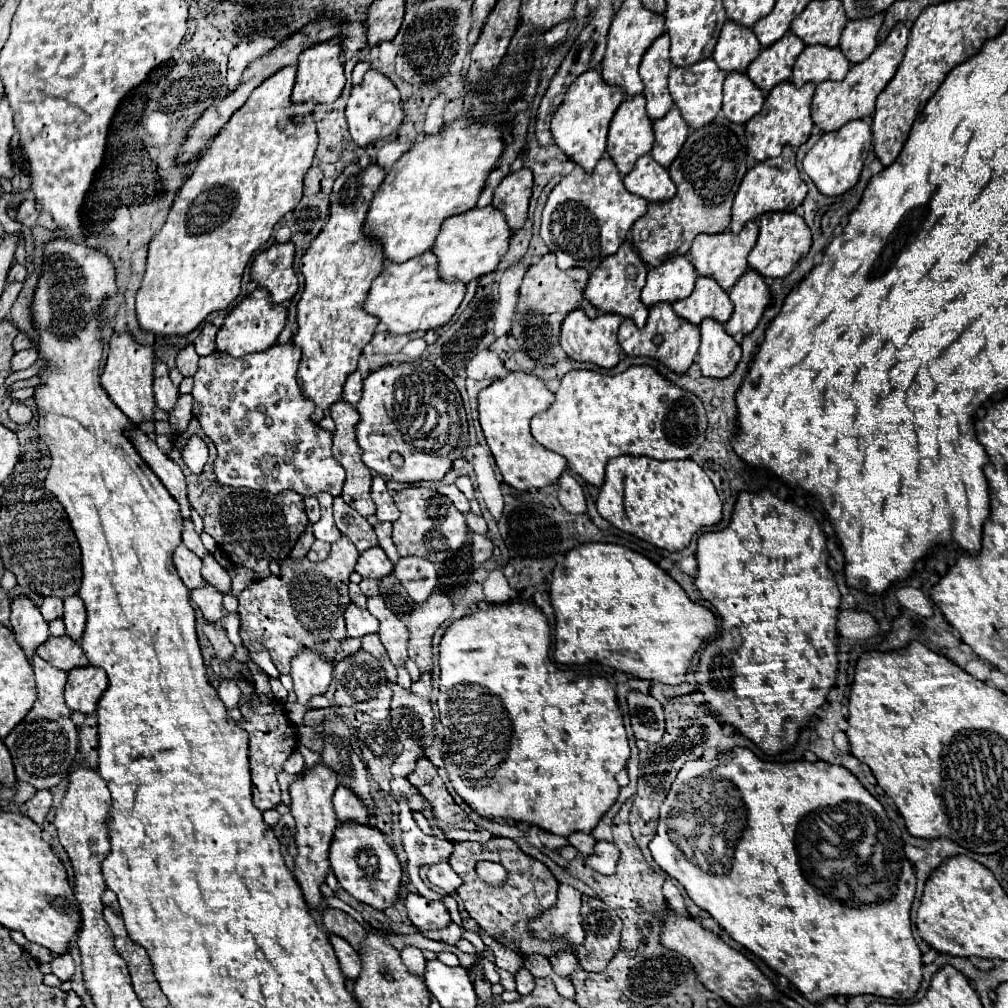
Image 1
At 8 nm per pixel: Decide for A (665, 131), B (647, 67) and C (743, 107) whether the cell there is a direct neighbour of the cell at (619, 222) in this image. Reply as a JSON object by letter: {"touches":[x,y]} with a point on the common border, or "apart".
{"A":"apart","B":"apart","C":"apart"}

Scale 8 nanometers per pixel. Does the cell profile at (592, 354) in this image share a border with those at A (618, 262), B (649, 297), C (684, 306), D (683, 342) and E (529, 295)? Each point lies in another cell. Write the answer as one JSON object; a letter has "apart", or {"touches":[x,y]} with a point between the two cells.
{"A":{"touches":[613,313]},"B":"apart","C":"apart","D":{"touches":[617,338]},"E":{"touches":[572,311]}}

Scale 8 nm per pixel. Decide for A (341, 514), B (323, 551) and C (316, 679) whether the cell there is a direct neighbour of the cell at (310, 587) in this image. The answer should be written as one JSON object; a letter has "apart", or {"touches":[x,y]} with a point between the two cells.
{"A":{"touches":[351,542]},"B":{"touches":[320,560]},"C":{"touches":[311,650]}}

